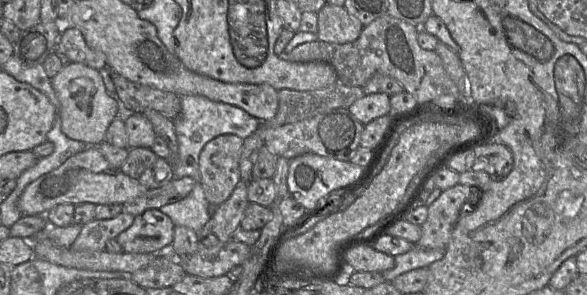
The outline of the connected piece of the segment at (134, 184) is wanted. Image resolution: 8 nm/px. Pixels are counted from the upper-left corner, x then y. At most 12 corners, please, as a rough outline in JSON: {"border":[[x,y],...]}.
{"border":[[87,146],[30,183],[18,206],[124,204],[147,190]]}

